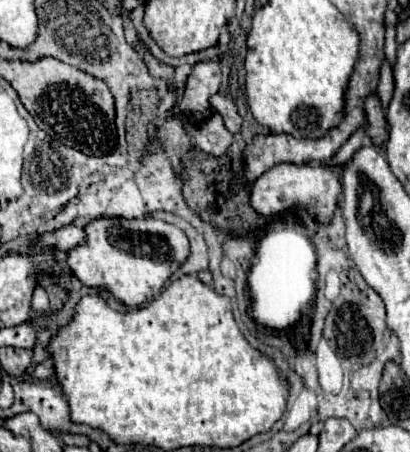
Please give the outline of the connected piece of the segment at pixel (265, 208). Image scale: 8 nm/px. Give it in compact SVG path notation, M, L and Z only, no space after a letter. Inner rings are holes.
M277 165L265 171L251 187L251 207L265 219L275 217L297 203L303 205L321 223L329 223L341 197L339 169L331 165Z

